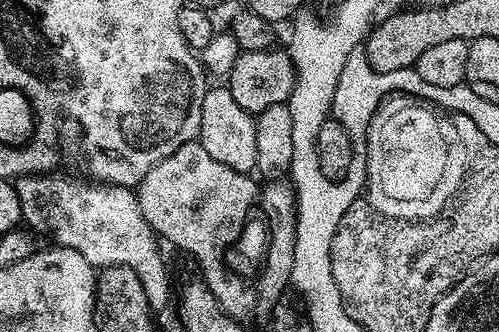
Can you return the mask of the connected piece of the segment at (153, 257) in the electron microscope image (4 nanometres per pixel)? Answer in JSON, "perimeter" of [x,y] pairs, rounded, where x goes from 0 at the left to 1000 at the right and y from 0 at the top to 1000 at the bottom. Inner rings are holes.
{"perimeter":[[[114,527],[44,530],[32,545],[46,663],[52,678],[60,675],[60,690],[76,687],[120,744],[166,765],[194,813],[246,801],[271,813],[277,831],[283,801],[295,825],[335,807],[335,786],[323,774],[319,714],[287,657],[269,569]]]}

